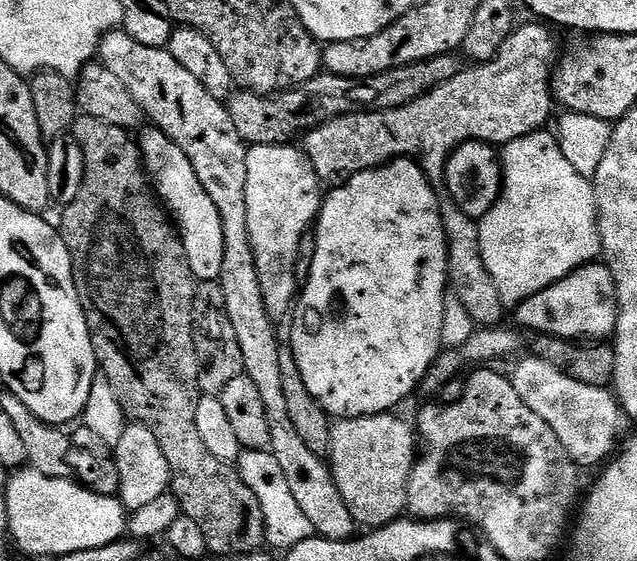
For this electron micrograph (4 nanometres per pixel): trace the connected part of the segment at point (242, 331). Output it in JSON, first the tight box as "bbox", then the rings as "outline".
{"bbox":[100,29,356,539],"outline":[[[124,29],[110,31],[102,38],[100,48],[101,62],[128,85],[135,101],[141,103],[145,114],[155,119],[157,126],[165,130],[174,143],[184,149],[192,161],[200,181],[206,187],[206,191],[212,197],[222,217],[224,229],[224,269],[220,280],[220,293],[226,300],[225,312],[230,316],[232,325],[236,329],[238,347],[242,350],[241,366],[244,365],[245,374],[252,381],[256,381],[256,387],[260,389],[260,397],[264,400],[264,409],[268,409],[268,425],[270,426],[269,450],[274,452],[276,461],[280,461],[280,469],[284,469],[284,477],[288,477],[288,485],[292,489],[292,495],[298,505],[301,518],[306,518],[315,527],[317,534],[324,539],[353,539],[356,535],[356,520],[348,509],[340,489],[336,485],[334,475],[330,471],[329,462],[323,456],[317,455],[308,445],[304,445],[304,437],[292,425],[292,413],[288,413],[288,397],[284,395],[284,377],[280,377],[280,353],[283,344],[278,344],[278,331],[276,321],[270,315],[265,305],[264,293],[260,283],[260,273],[257,269],[254,246],[250,240],[248,227],[248,205],[246,204],[246,178],[248,177],[248,165],[246,164],[246,152],[248,144],[238,131],[234,123],[231,108],[223,100],[212,97],[176,57],[166,47],[145,47],[129,35]]]}

